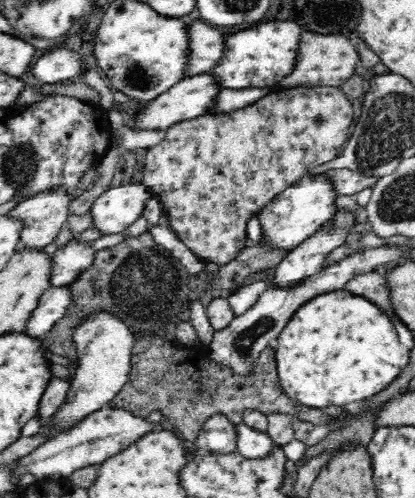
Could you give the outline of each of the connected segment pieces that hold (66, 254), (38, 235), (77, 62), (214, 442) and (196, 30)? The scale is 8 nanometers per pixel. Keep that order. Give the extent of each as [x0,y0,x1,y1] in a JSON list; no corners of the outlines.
[[50,242,95,287],[5,190,70,250],[31,48,82,84],[193,414,236,454],[184,16,224,77]]

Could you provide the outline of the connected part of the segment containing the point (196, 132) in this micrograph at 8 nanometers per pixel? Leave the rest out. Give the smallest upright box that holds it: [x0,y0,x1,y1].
[141,86,354,264]

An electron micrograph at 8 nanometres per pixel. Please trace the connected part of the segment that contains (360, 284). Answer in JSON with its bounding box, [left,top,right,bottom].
[342,271,397,320]

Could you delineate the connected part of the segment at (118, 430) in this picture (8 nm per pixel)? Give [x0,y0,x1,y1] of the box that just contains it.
[15,407,160,480]

